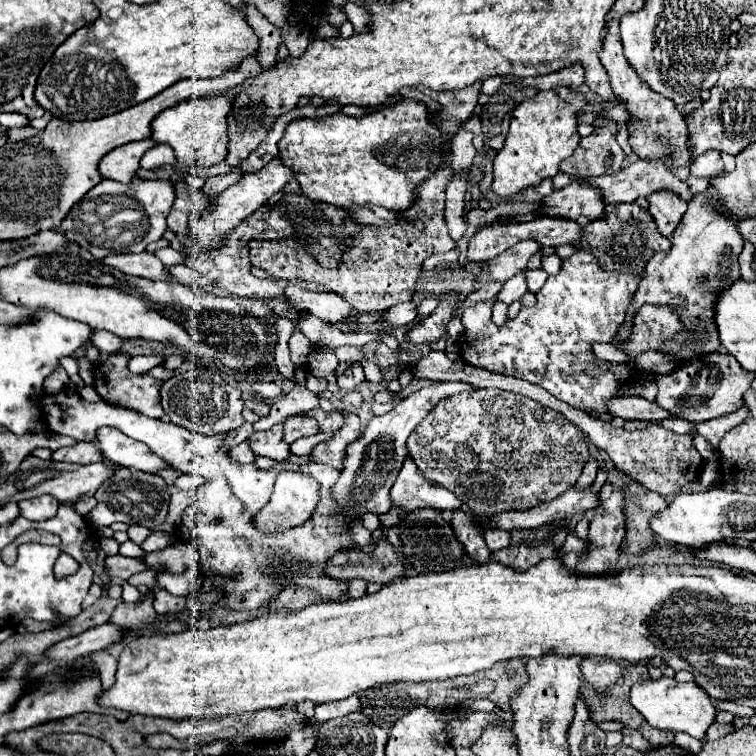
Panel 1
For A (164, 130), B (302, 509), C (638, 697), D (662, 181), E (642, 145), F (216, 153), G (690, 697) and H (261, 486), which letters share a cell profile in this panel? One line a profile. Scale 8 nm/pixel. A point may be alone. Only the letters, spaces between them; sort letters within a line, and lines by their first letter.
A F
B
C G
D
E
H

